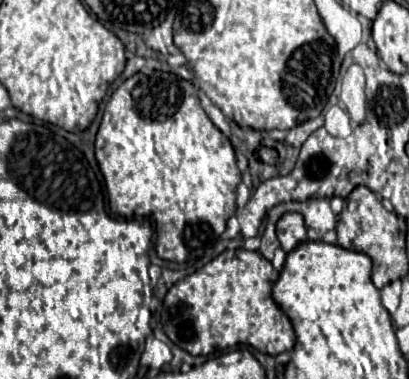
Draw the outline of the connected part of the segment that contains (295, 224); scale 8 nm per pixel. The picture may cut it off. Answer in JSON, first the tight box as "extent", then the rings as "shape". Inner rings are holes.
{"extent":[276,214,306,252],"shape":[[[284,214],[276,224],[278,240],[284,252],[292,252],[298,244],[306,240],[306,224],[300,214]]]}

